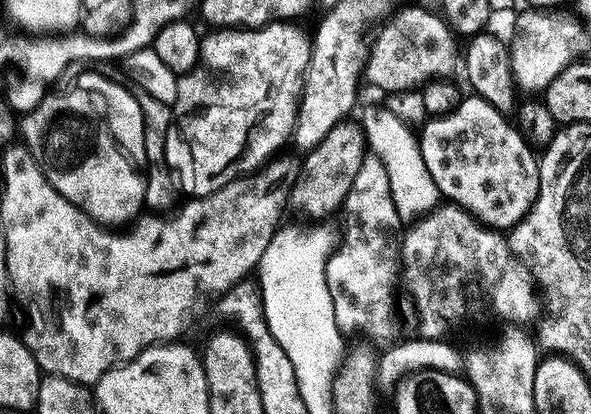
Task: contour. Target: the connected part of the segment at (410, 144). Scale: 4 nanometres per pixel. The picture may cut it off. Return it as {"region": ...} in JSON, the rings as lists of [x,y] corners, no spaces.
{"region":[[[383,106],[366,109],[362,127],[371,155],[382,158],[382,166],[386,166],[390,198],[394,198],[394,210],[398,210],[401,221],[415,222],[421,216],[427,216],[441,203],[442,197],[438,186],[434,186],[434,178],[430,178],[430,170],[426,170],[426,162],[422,162],[417,133],[404,124],[402,118],[394,118],[394,114]]]}

